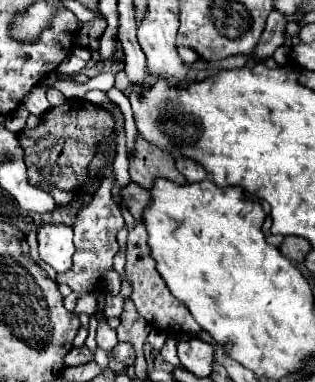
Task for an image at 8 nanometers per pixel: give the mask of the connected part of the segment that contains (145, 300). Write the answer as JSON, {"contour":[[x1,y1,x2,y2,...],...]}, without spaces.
{"contour":[[137,223,127,237,127,265,125,271,133,283,133,303,135,309,139,309,139,315,157,331,169,333,169,335,179,335,179,333,197,333,201,331,199,323,191,317,187,307,179,303,169,291,169,287,163,283,163,277,155,269,155,261,151,259,151,249,147,249,147,231,143,223]]}

